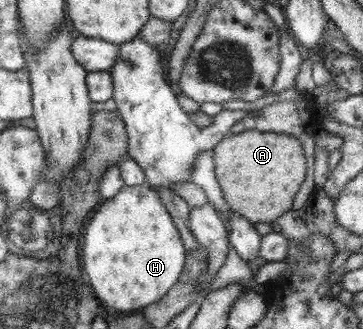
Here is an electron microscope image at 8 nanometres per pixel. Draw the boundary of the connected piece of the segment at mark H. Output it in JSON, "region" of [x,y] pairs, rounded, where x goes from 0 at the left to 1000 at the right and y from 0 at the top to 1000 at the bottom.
{"region":[[[408,562],[336,568],[311,602],[273,620],[237,681],[229,720],[226,799],[237,799],[242,860],[259,872],[259,897],[270,897],[292,933],[309,933],[325,951],[394,939],[433,918],[490,857],[510,818],[512,769],[496,705],[441,596]]]}

